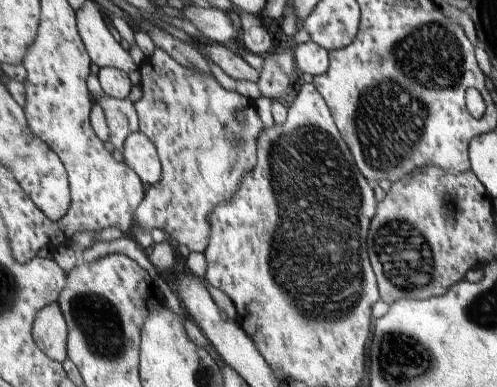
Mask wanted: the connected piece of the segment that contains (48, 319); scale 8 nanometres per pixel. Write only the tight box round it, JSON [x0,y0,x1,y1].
[34,302,70,362]

